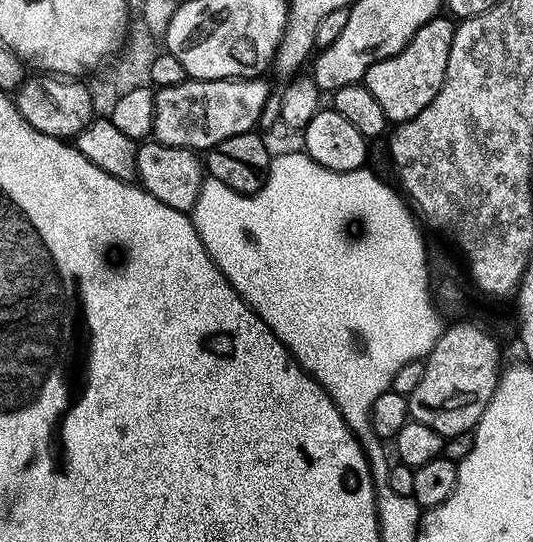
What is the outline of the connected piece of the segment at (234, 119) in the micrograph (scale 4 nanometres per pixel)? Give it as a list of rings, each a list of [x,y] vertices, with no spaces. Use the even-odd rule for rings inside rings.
[[[265,78],[191,79],[154,91],[153,138],[164,147],[183,147],[187,153],[209,152],[220,141],[236,137],[236,133],[255,130],[258,118],[271,93]]]

